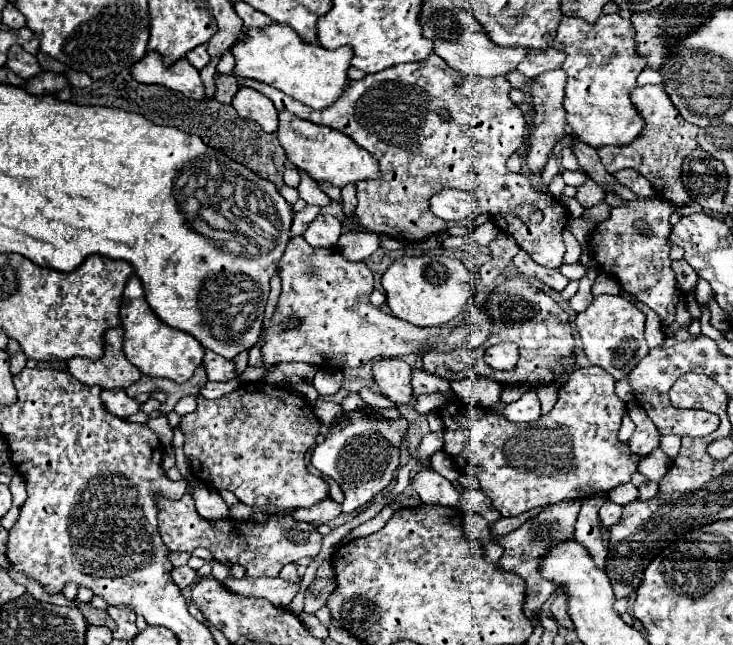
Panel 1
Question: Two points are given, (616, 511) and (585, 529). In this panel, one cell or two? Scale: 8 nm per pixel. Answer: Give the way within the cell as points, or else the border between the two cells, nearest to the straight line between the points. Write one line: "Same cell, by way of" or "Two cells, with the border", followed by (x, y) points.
Two cells, with the border (607, 499), (606, 502), (602, 504), (602, 507), (600, 508), (598, 514), (601, 525), (604, 525), (607, 529), (609, 529)

